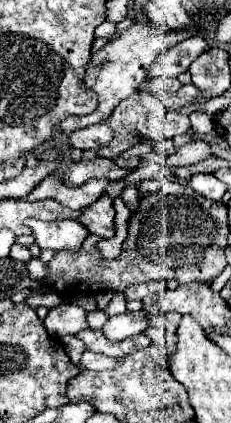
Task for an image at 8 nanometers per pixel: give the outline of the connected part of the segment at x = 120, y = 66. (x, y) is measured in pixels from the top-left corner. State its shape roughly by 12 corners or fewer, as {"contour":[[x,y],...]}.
{"contour":[[136,22],[92,54],[86,86],[100,92],[90,116],[64,132],[104,122],[148,80],[152,62],[192,34]]}

